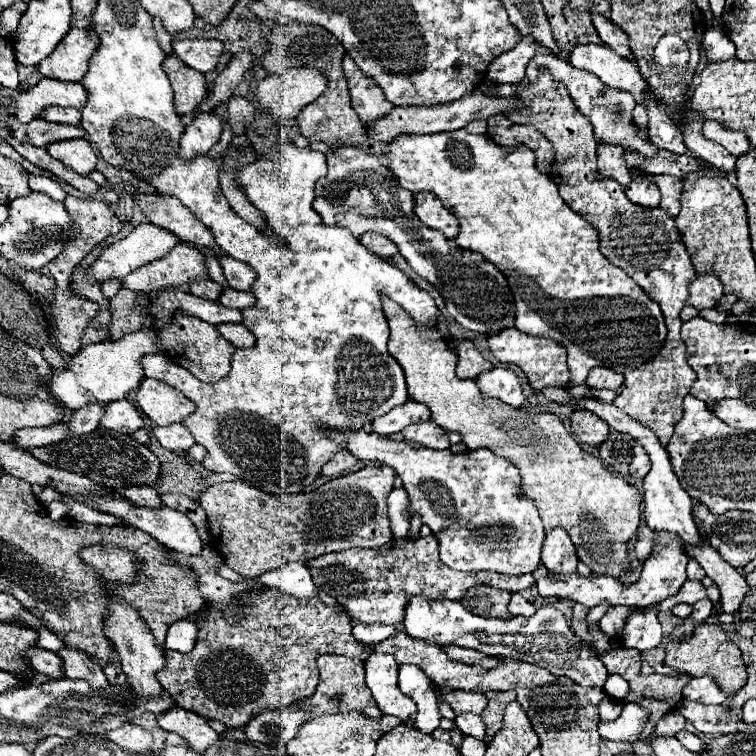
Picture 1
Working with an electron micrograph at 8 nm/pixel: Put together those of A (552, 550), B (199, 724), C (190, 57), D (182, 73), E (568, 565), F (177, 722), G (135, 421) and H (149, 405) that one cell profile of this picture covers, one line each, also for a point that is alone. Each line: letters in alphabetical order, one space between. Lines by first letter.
A E
B F
C
D
G
H

